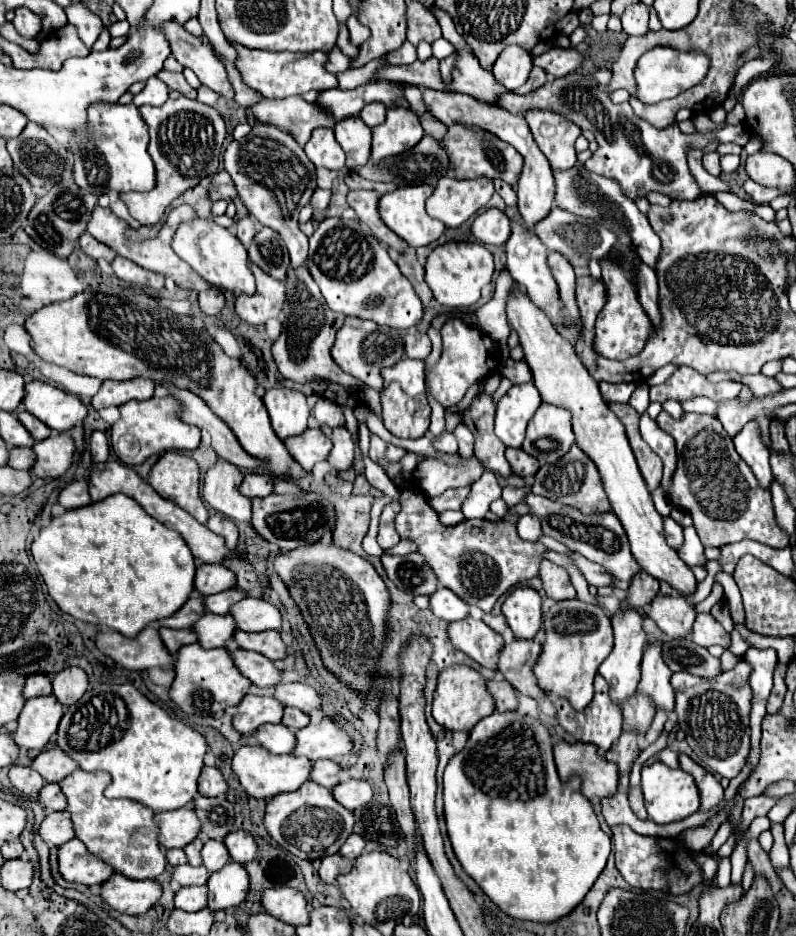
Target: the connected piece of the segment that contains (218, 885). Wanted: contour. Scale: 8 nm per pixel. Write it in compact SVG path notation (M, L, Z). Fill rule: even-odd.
M230 861L220 871L212 873L208 879L208 907L212 911L236 907L246 899L250 885L248 871L244 865Z

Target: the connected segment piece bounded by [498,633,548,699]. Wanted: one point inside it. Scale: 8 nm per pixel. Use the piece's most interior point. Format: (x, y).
(517, 660)

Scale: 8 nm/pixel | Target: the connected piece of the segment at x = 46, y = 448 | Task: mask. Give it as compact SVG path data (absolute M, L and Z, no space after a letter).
M58 433L58 435L50 435L44 441L38 441L32 447L38 455L34 467L30 469L30 473L36 479L56 479L62 477L70 465L72 465L72 457L74 457L74 441L70 435Z

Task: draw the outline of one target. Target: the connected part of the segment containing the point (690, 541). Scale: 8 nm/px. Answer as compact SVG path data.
M686 527L686 529L684 529L684 539L686 539L684 547L682 547L682 551L678 551L680 557L682 557L682 561L684 561L686 565L690 565L690 567L694 567L694 565L704 565L704 563L706 563L704 545L700 543L700 539L698 539L698 535L696 535L696 529L694 529L694 527Z

